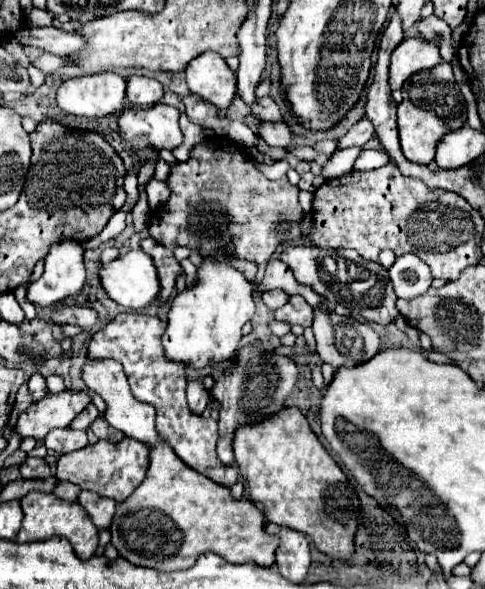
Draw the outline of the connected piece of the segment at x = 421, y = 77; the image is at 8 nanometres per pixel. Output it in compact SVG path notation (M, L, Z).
M440 63L430 71L412 75L402 87L402 103L398 105L398 131L402 151L408 161L428 165L434 161L436 143L452 129L460 129L466 123L466 101L454 81L452 65Z

